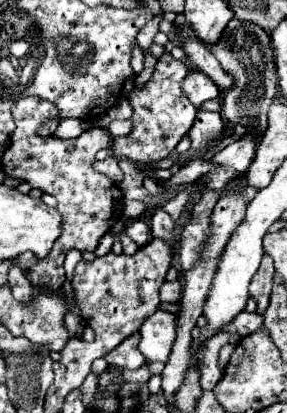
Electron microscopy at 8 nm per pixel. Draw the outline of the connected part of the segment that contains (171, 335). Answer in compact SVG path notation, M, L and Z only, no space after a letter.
M157 310L145 320L139 330L139 350L143 352L147 362L165 362L165 358L169 358L169 350L177 338L175 324L177 318L165 310Z

